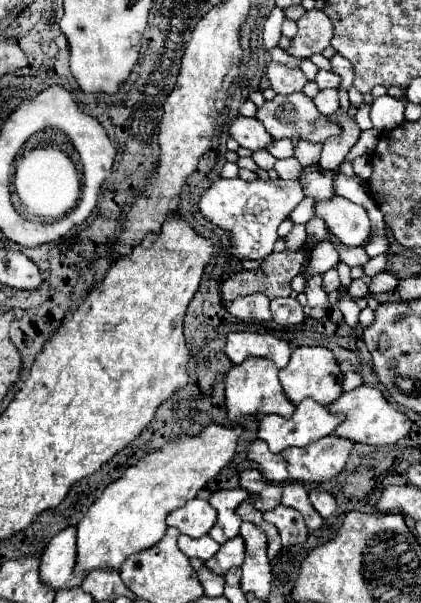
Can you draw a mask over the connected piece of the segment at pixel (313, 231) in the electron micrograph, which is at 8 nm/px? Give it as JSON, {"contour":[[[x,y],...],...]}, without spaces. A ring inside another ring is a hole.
{"contour":[[[317,214],[307,222],[307,240],[309,242],[327,240],[327,226],[323,224],[323,218],[319,218]]]}

